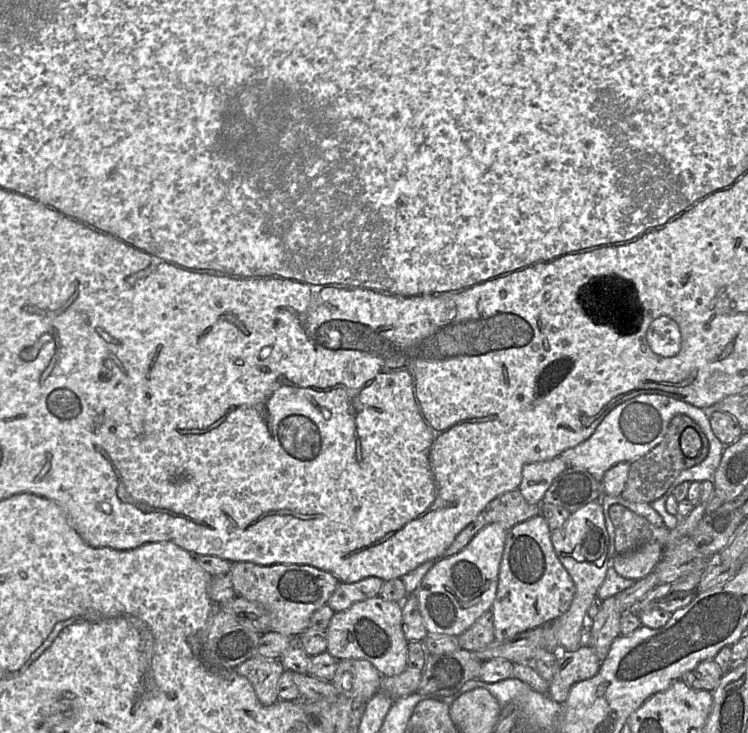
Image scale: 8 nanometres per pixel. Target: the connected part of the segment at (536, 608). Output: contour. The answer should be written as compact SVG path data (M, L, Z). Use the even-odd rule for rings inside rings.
M539 514L508 530L500 563L499 580L492 604L494 636L497 641L548 624L570 608L576 587L559 561L551 540L551 530Z

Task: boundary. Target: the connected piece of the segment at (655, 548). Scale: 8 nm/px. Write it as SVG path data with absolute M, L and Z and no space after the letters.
M648 543L633 551L616 554L610 565L620 576L638 581L655 569L663 554L661 544Z

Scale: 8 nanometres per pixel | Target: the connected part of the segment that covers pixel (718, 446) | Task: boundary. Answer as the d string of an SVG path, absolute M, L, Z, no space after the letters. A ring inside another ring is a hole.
M641 394L613 408L587 440L573 448L565 450L559 457L565 461L568 468L582 468L594 478L602 481L606 471L614 465L621 462L631 463L647 454L659 444L665 435L670 420L677 414L689 416L700 426L708 439L709 451L706 458L701 463L683 470L664 495L650 503L652 508L661 515L664 525L669 530L672 530L678 524L679 518L684 517L671 515L667 511L665 507L667 498L673 494L677 486L685 481L703 482L712 480L726 447L714 434L711 428L708 411L673 397L660 394Z

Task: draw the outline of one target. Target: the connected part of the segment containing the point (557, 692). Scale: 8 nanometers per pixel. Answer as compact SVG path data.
M587 644L576 651L557 652L557 665L550 682L549 696L555 702L564 704L572 686L594 677L601 664L599 656Z

